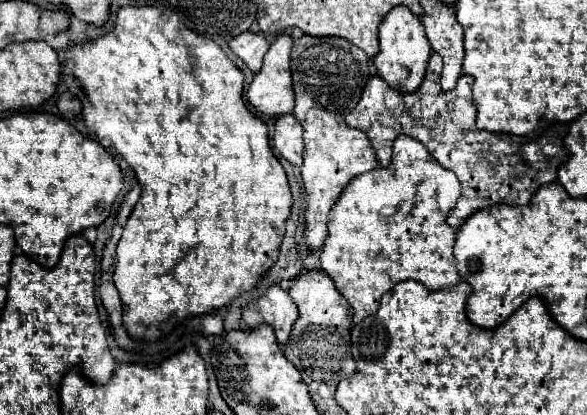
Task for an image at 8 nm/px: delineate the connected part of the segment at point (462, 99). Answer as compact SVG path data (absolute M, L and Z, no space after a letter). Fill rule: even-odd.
M432 71L426 73L422 87L414 93L398 93L388 87L380 77L372 77L358 105L346 115L346 125L362 129L376 147L380 167L388 167L392 159L392 143L396 135L408 135L423 143L430 155L448 171L454 171L462 183L462 195L456 207L446 219L450 227L458 227L472 213L506 203L506 205L526 205L540 185L556 181L556 171L568 159L568 151L562 145L562 135L542 137L540 145L528 141L526 137L490 133L476 129L476 105L472 99L472 81L460 75L456 89L442 91L440 77ZM554 145L558 149L554 149Z

